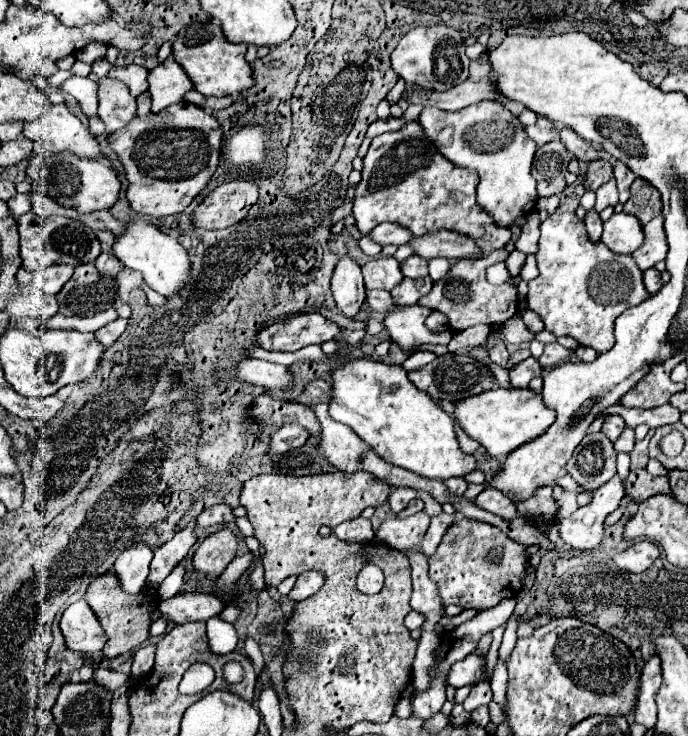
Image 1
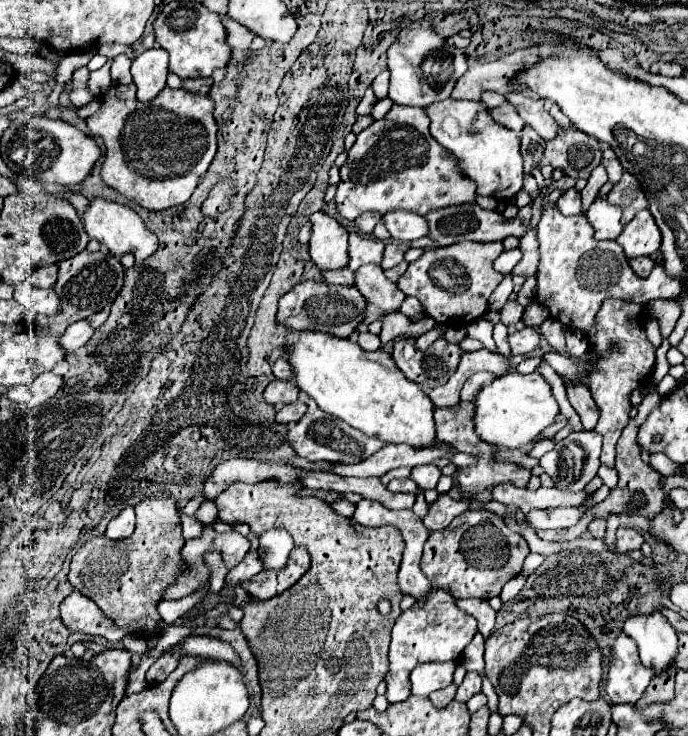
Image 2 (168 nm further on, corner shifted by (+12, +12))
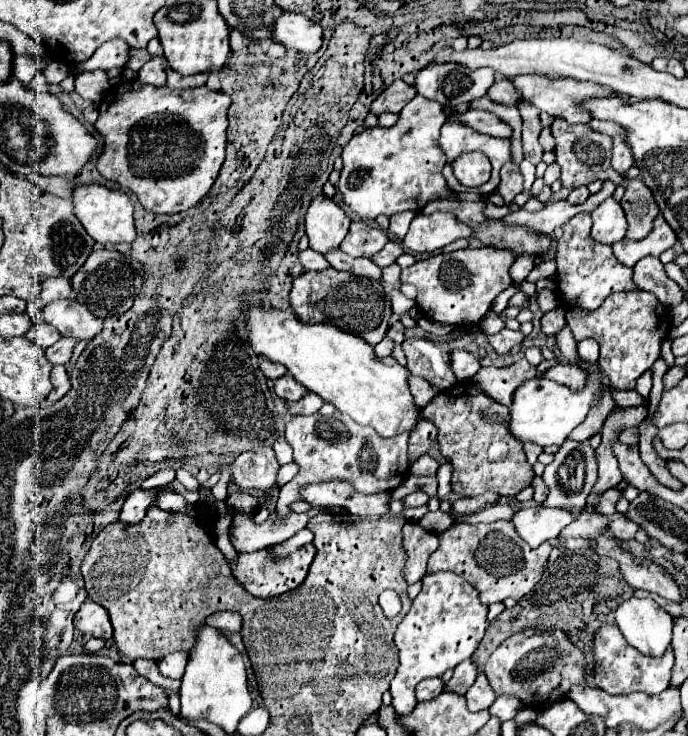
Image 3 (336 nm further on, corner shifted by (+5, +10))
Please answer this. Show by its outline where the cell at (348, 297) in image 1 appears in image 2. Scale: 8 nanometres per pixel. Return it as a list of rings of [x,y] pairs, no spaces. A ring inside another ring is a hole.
[[[316,212],[310,216],[312,236],[310,236],[310,258],[322,268],[344,268],[348,264],[348,230],[326,212]]]

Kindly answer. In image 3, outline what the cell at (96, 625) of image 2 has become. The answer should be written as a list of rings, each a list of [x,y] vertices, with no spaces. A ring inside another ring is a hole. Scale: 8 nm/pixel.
[[[85,600],[81,604],[73,622],[75,622],[75,628],[85,636],[95,636],[101,640],[113,638],[113,628],[111,628],[107,610],[91,600]]]

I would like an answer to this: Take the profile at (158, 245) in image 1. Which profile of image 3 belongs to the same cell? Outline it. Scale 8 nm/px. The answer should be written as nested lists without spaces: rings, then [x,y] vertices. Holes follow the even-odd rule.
[[[99,184],[75,186],[73,190],[73,212],[87,230],[87,234],[101,244],[123,244],[135,240],[135,222],[133,222],[133,204],[123,190],[109,190]]]

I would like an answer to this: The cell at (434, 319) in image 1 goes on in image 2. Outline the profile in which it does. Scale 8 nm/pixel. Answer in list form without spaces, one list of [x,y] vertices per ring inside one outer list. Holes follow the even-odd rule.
[[[406,296],[406,298],[404,298],[404,304],[400,306],[400,312],[406,314],[406,316],[414,316],[414,314],[420,314],[422,308],[420,308],[420,302],[418,302],[416,298],[412,298],[412,296],[408,298],[408,296]]]

